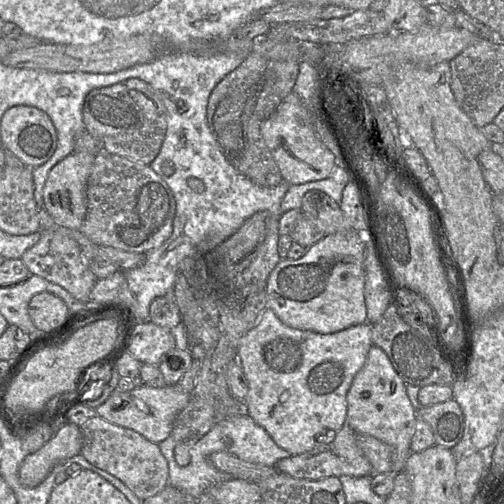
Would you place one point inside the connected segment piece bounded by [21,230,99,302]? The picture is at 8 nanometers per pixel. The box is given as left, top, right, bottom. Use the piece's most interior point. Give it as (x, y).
(56, 257)

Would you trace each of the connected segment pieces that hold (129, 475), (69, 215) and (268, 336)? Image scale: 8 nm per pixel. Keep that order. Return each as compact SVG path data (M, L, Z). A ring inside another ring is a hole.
M99 415L89 418L80 429L81 454L86 460L120 479L140 500L156 495L169 484L168 463L158 444L147 440L134 430L113 424Z
M72 152L49 172L43 188L44 207L61 226L79 230L87 212L87 181L95 160L94 154Z
M266 308L258 324L239 340L237 360L249 384L244 401L245 413L263 427L274 442L291 455L309 452L318 443L327 441L346 423L346 395L354 376L364 365L367 354L373 345L372 325L368 322L347 329L321 334L299 330L285 325L274 313Z

